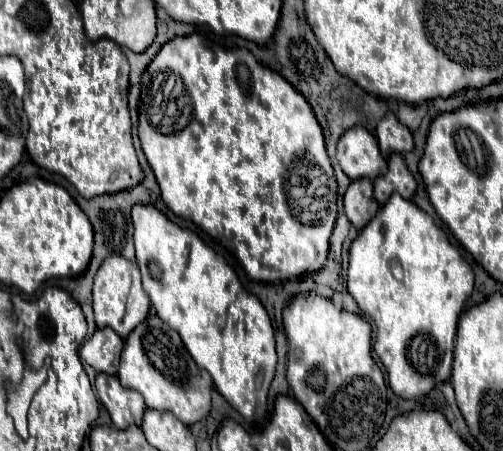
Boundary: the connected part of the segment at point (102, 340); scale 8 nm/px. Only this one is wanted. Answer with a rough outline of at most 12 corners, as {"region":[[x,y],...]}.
{"region":[[96,330],[80,358],[96,372],[116,374],[122,338]]}

